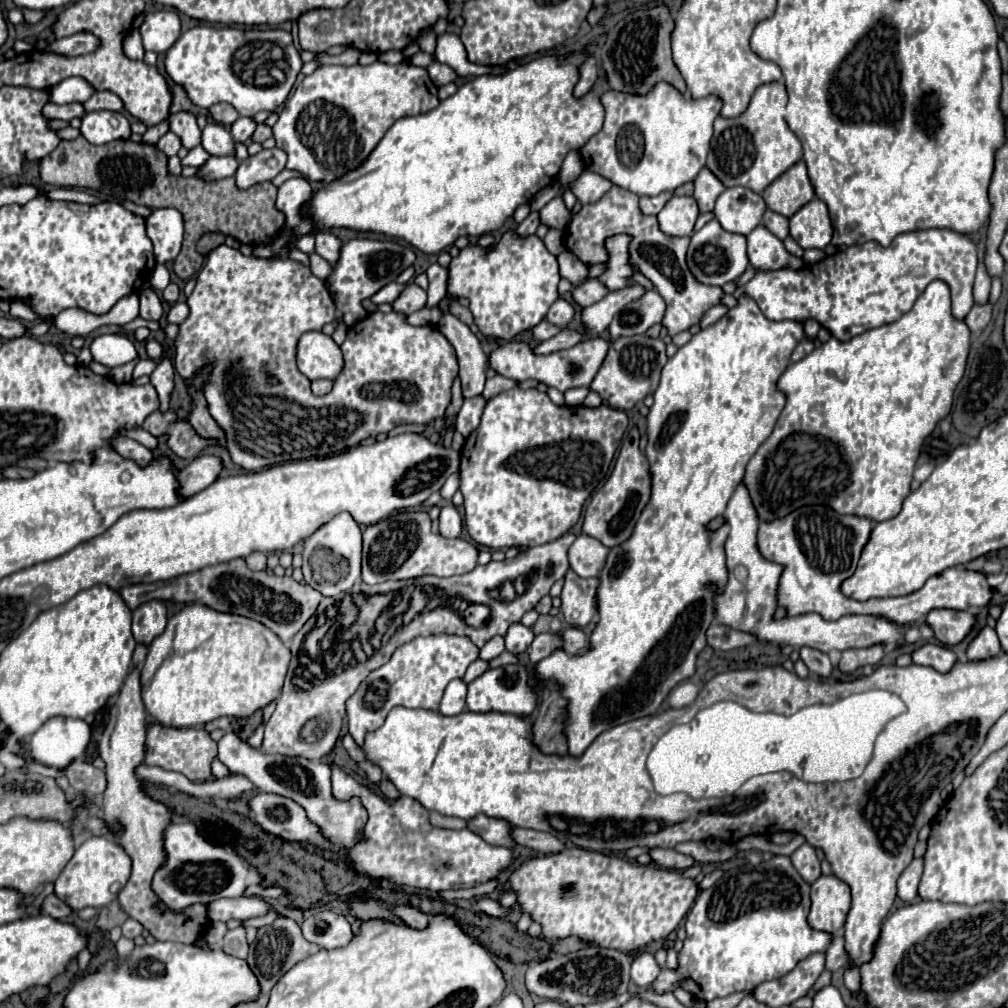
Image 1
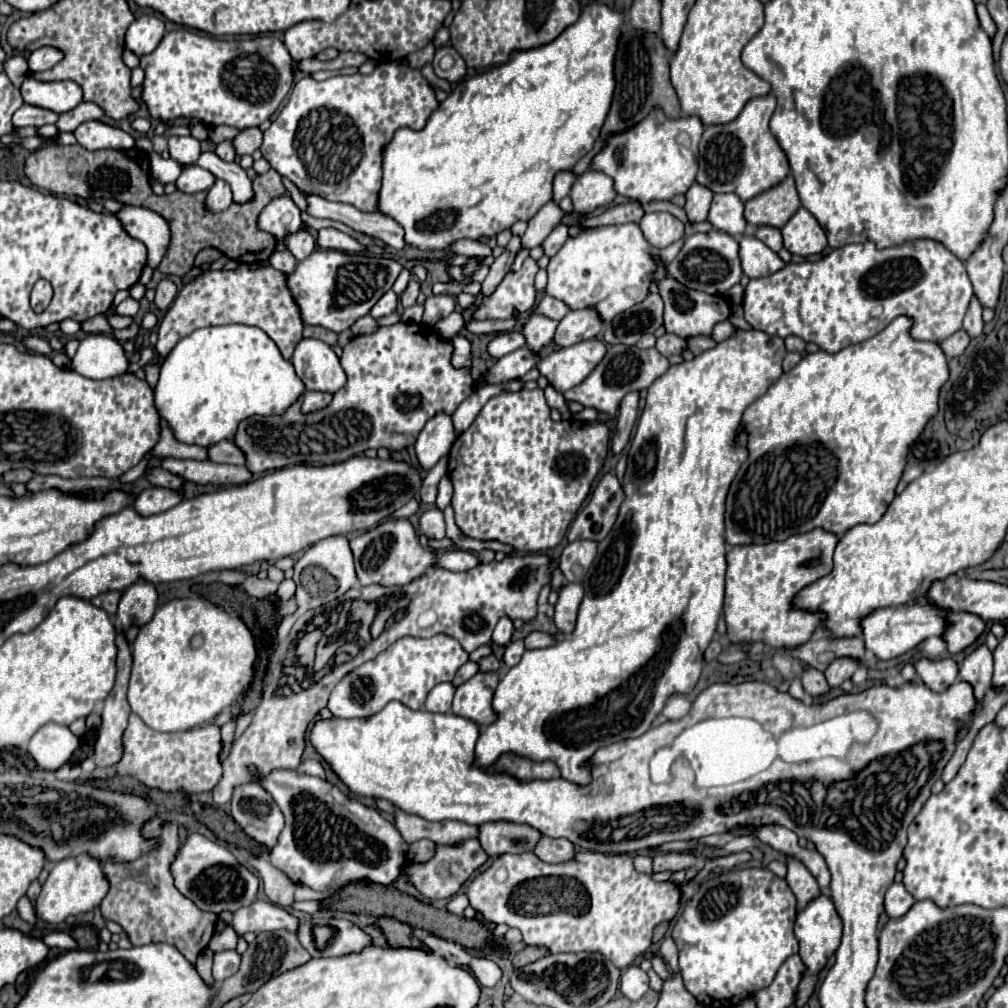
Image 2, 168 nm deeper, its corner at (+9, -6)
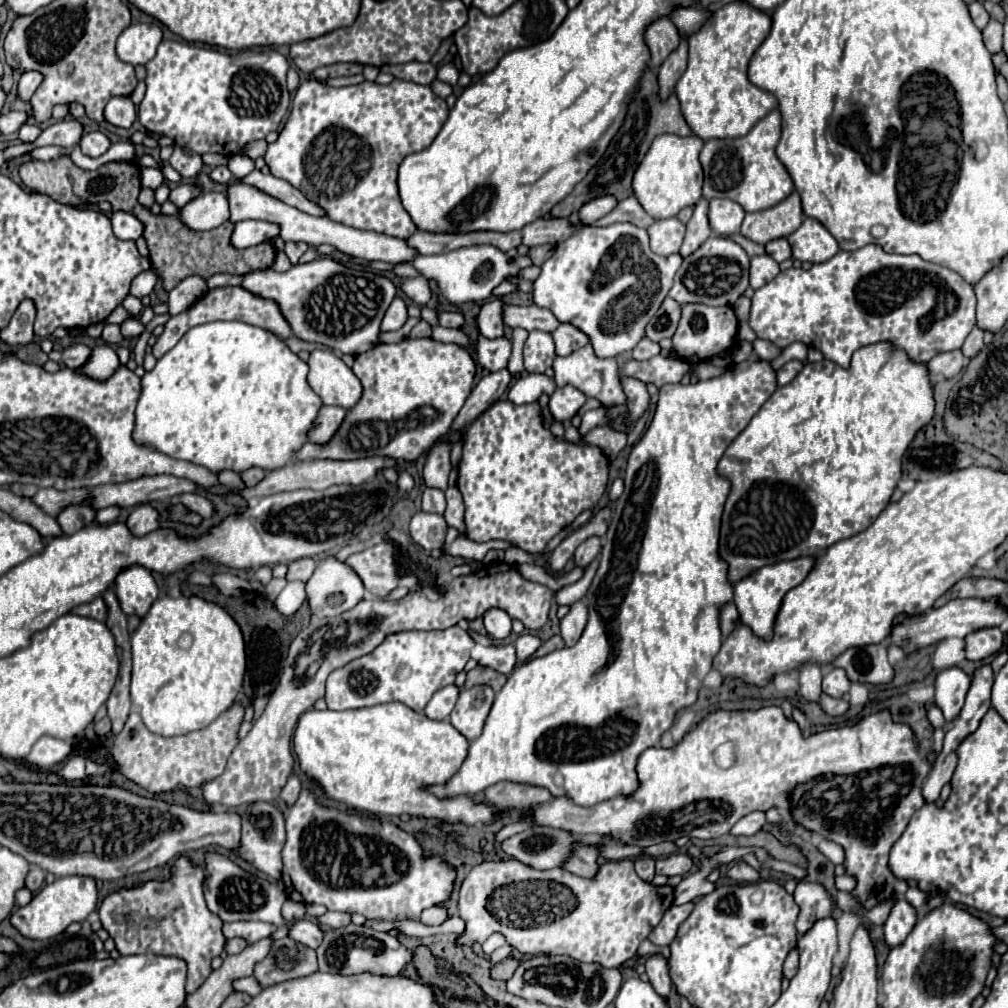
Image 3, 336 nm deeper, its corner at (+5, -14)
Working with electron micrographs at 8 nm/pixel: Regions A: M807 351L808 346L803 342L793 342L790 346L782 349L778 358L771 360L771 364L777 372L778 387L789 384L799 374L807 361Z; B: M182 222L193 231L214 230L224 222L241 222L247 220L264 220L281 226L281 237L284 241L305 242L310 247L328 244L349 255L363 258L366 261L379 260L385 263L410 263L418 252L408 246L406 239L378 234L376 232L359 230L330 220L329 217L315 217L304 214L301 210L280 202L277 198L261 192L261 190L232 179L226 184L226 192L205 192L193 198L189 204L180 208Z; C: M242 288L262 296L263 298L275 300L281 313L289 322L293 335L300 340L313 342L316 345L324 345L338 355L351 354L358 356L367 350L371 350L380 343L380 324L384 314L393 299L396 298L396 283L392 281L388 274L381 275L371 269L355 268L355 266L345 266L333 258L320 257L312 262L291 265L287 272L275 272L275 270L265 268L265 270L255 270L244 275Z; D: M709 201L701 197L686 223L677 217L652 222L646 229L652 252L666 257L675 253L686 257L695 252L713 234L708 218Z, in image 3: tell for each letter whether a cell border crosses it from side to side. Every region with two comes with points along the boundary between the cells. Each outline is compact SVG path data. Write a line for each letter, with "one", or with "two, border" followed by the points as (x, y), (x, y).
A: two, border (803, 363), (798, 359), (790, 359), (776, 371)
B: two, border (225, 192), (228, 206), (230, 220)
C: one
D: two, border (686, 223), (682, 244), (678, 249), (679, 252)

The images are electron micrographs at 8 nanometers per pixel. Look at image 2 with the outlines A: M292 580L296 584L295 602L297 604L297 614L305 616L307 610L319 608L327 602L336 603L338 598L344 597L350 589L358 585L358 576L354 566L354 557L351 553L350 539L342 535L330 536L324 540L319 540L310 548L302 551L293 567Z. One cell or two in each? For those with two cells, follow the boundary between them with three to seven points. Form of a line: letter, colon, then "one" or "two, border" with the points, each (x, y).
A: one

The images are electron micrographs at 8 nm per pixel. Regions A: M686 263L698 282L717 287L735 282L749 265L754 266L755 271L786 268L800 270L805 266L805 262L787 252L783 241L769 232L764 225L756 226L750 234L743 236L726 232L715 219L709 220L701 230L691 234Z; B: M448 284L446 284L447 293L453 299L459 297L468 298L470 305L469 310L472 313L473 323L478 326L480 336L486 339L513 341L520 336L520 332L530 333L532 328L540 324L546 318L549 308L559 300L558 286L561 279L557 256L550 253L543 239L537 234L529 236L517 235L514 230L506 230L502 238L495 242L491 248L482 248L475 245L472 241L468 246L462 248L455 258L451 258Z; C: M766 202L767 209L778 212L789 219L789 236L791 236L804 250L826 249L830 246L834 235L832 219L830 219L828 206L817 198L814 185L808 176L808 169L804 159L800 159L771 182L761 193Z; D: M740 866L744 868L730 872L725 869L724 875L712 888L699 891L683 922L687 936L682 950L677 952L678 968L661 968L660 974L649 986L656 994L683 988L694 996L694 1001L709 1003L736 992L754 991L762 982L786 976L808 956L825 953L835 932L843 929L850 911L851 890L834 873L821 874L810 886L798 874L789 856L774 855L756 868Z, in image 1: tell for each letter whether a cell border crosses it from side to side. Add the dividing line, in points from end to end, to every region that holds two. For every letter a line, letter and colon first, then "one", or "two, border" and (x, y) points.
A: two, border (745, 236), (746, 250), (749, 264)
B: one
C: two, border (816, 197), (802, 205), (789, 219)
D: two, border (810, 886), (810, 907), (807, 921), (816, 929), (828, 931), (832, 935)

